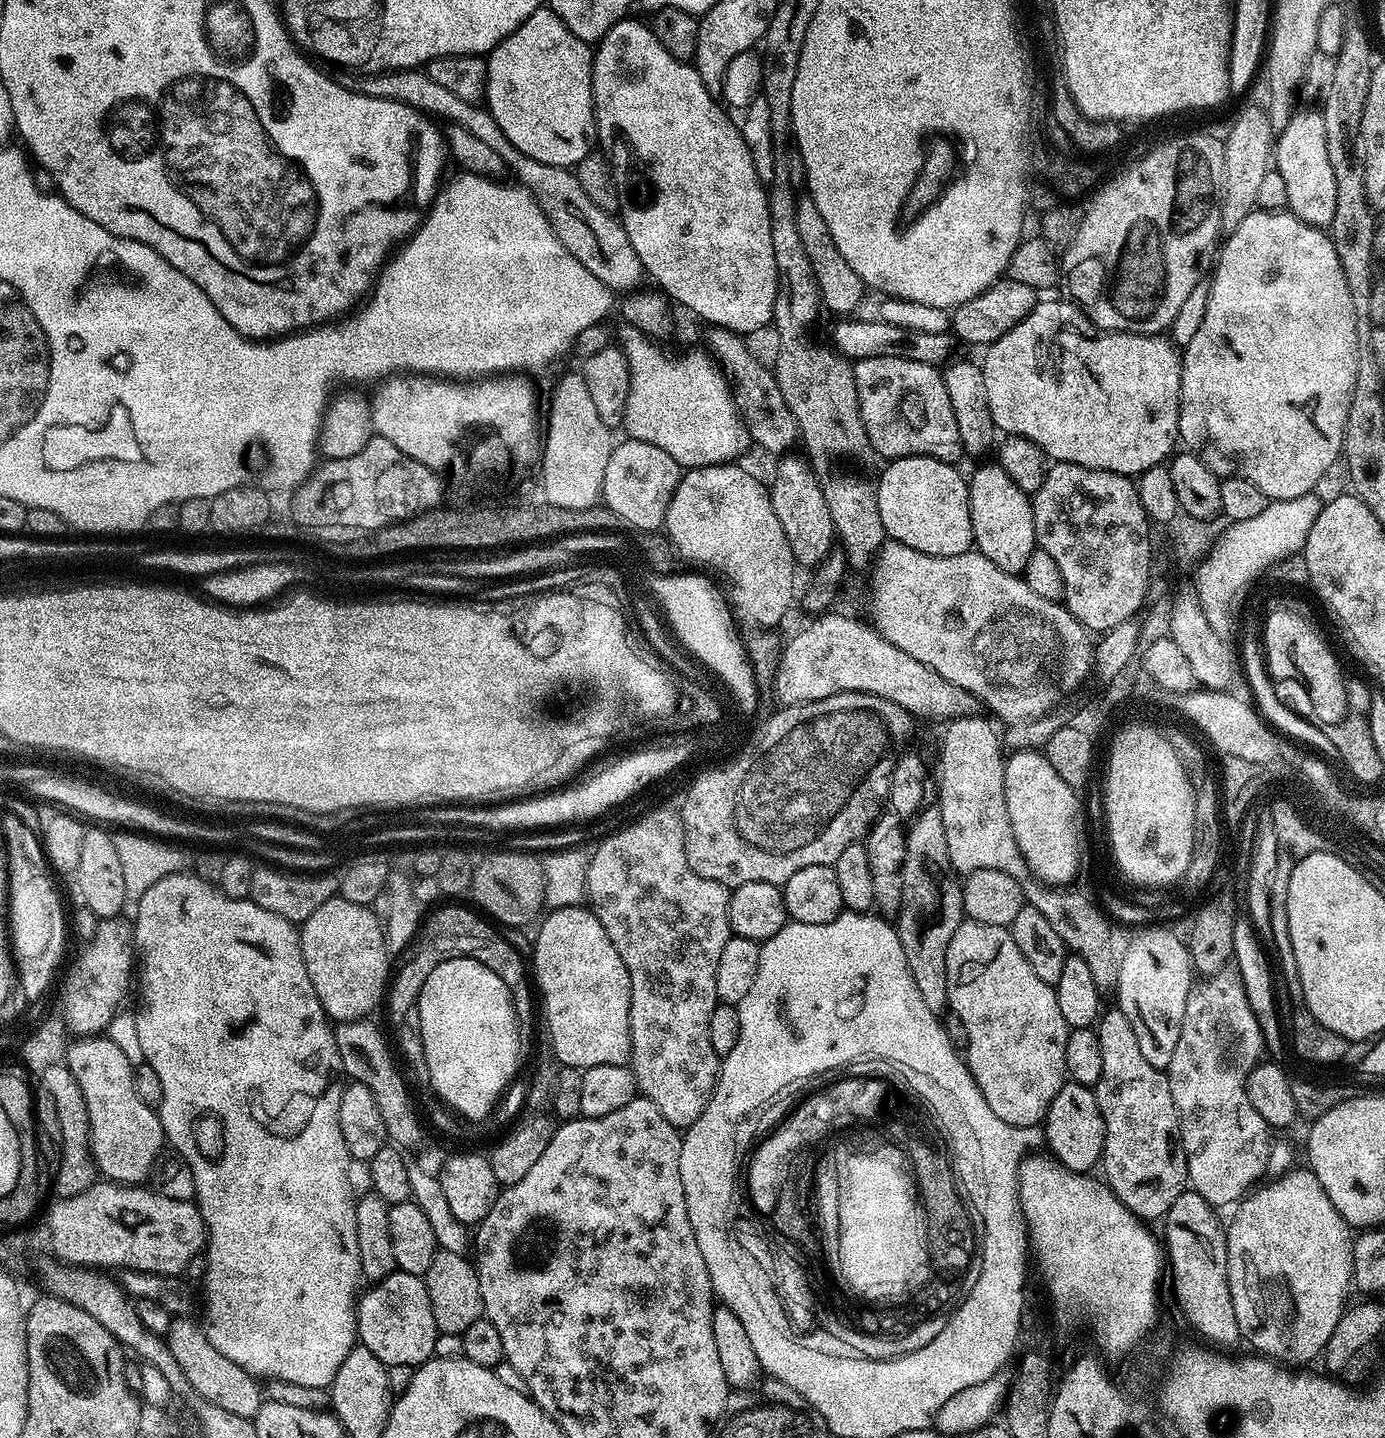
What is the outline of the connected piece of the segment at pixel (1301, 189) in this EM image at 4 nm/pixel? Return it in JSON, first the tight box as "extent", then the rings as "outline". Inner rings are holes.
{"extent":[1274,108,1335,229],"outline":[[[1316,108],[1293,111],[1288,124],[1279,129],[1274,140],[1274,168],[1286,182],[1287,211],[1315,228],[1327,229],[1335,212],[1335,180],[1326,150],[1323,114]]]}

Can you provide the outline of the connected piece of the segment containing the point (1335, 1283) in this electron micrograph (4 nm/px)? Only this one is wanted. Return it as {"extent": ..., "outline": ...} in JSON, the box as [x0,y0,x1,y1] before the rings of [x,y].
{"extent":[1226,1167,1354,1366],"outline":[[[1293,1167],[1272,1179],[1276,1180],[1265,1188],[1257,1187],[1239,1201],[1232,1221],[1227,1221],[1226,1270],[1230,1302],[1234,1304],[1234,1318],[1238,1318],[1241,1337],[1249,1340],[1259,1355],[1280,1366],[1308,1366],[1315,1356],[1317,1359],[1323,1353],[1330,1334],[1334,1334],[1334,1326],[1338,1326],[1338,1318],[1342,1318],[1346,1310],[1344,1299],[1353,1283],[1354,1232],[1342,1214],[1334,1210],[1334,1202],[1330,1202],[1330,1194],[1322,1190],[1322,1182],[1318,1182],[1307,1167]]]}

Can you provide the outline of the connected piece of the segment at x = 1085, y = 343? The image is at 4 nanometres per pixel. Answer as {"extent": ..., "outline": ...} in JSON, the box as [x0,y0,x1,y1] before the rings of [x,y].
{"extent":[982,300,1181,478],"outline":[[[1048,300],[1037,303],[1036,309],[1014,330],[1002,334],[992,344],[987,345],[988,352],[982,359],[984,377],[986,378],[986,399],[990,402],[990,414],[994,414],[994,422],[1001,433],[1009,437],[1021,436],[1030,442],[1034,442],[1044,452],[1049,461],[1061,464],[1077,464],[1094,470],[1106,470],[1114,474],[1122,474],[1129,478],[1139,478],[1146,470],[1154,466],[1164,464],[1173,455],[1178,444],[1180,435],[1180,361],[1181,353],[1171,339],[1163,335],[1139,336],[1133,332],[1104,332],[1096,334],[1100,336],[1079,336],[1068,323],[1072,315],[1077,315],[1078,309],[1075,304],[1060,300]]]}

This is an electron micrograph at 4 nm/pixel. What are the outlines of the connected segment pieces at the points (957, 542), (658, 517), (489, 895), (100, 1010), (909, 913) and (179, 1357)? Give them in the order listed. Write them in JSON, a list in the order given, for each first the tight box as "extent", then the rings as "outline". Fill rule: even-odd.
[{"extent":[876,456,973,556],"outline":[[[907,456],[889,460],[883,465],[884,473],[876,480],[878,514],[882,514],[882,526],[889,541],[910,546],[931,556],[953,556],[969,551],[973,547],[968,505],[968,480],[957,465],[947,464],[929,456]]]},{"extent":[602,438,682,534],"outline":[[[624,438],[620,445],[616,444],[605,462],[605,474],[602,481],[603,507],[614,510],[617,521],[637,528],[640,534],[660,532],[664,526],[666,510],[670,506],[670,498],[674,498],[674,490],[678,486],[682,469],[666,450],[658,450],[658,446],[650,446],[650,442],[642,442],[639,438]]]},{"extent":[470,852,546,928],"outline":[[[528,852],[490,853],[484,861],[480,860],[475,865],[470,896],[476,899],[475,907],[491,917],[497,925],[509,924],[510,927],[516,928],[519,924],[530,923],[532,919],[535,921],[546,908],[544,875],[540,860]]]},{"extent":[60,918,134,1037],"outline":[[[104,918],[99,921],[94,936],[83,945],[84,949],[76,956],[68,977],[64,980],[64,989],[60,992],[60,1004],[67,1031],[73,1037],[95,1036],[103,1033],[108,1024],[121,1011],[120,1003],[128,996],[128,987],[134,984],[134,968],[132,972],[132,956],[134,960],[134,928],[124,918]]]},{"extent":[894,802,966,1017],"outline":[[[932,802],[921,808],[911,817],[906,831],[905,862],[901,866],[901,906],[894,927],[902,942],[902,950],[906,953],[906,966],[910,966],[916,992],[922,994],[922,1002],[926,1002],[926,1007],[932,1013],[943,1017],[949,1011],[946,950],[950,950],[950,938],[954,938],[954,930],[958,930],[958,926],[966,919],[964,889],[946,850],[946,834],[939,803]]]},{"extent":[166,1318,262,1417],"outline":[[[176,1318],[168,1327],[166,1333],[168,1349],[170,1354],[174,1354],[178,1366],[182,1369],[182,1374],[186,1374],[186,1379],[190,1386],[202,1398],[206,1398],[214,1406],[222,1406],[222,1410],[230,1410],[230,1414],[239,1416],[255,1417],[262,1403],[262,1388],[258,1385],[257,1377],[252,1376],[238,1362],[230,1362],[226,1354],[214,1350],[210,1338],[206,1338],[203,1327],[196,1324],[192,1318]]]}]

